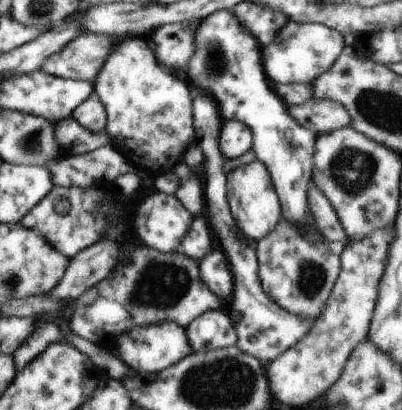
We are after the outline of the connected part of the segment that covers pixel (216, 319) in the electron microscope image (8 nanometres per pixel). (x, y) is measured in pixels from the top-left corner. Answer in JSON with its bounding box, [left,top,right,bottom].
[187,310,235,353]

